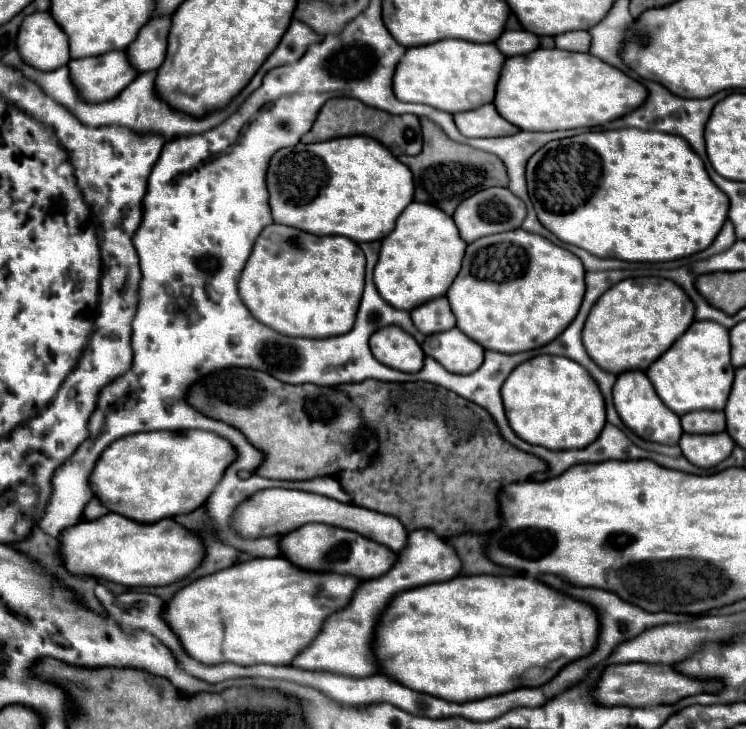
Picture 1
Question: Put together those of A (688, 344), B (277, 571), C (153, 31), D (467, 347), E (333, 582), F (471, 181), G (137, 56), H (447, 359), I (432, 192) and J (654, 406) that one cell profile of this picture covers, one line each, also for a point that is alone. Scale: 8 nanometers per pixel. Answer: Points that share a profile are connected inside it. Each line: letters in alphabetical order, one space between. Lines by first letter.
A
B E
C G
D H
F I
J

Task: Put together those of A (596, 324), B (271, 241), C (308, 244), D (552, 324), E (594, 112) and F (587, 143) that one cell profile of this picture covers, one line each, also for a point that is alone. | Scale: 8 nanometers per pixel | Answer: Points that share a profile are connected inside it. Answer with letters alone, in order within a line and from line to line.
A
B C
D
E
F

